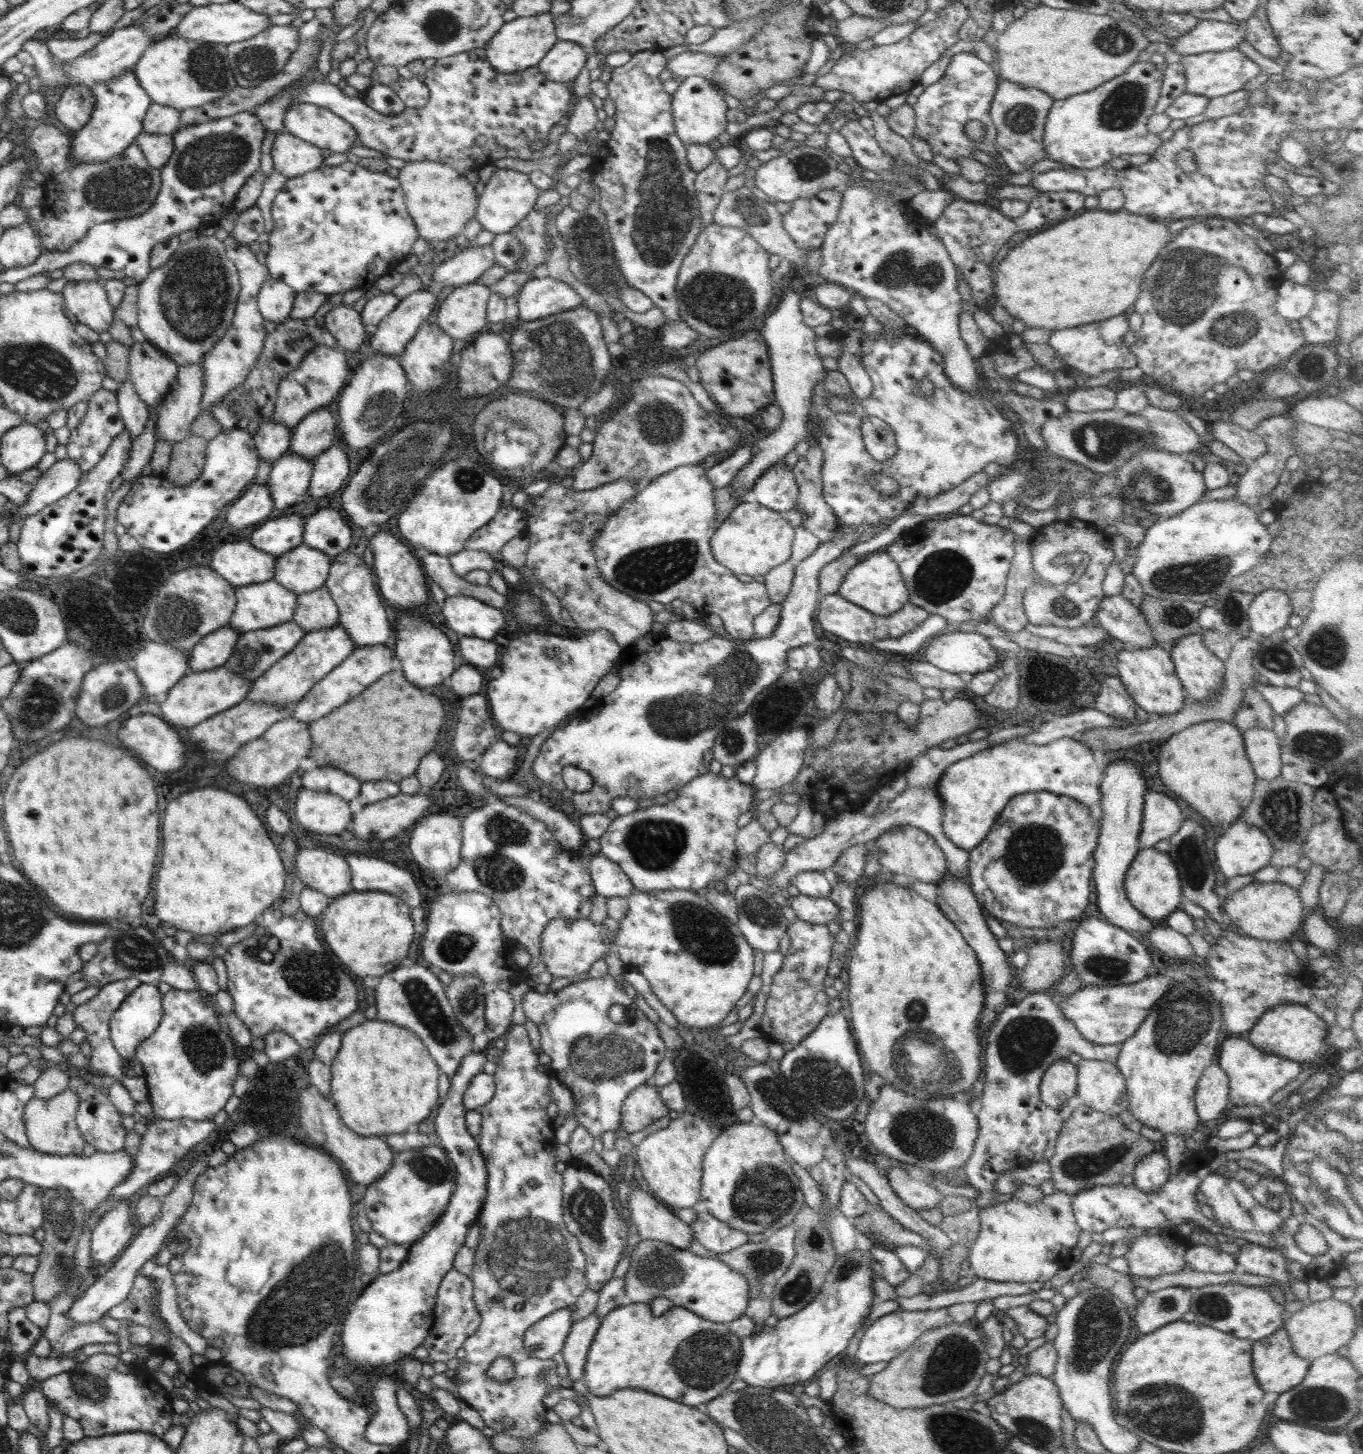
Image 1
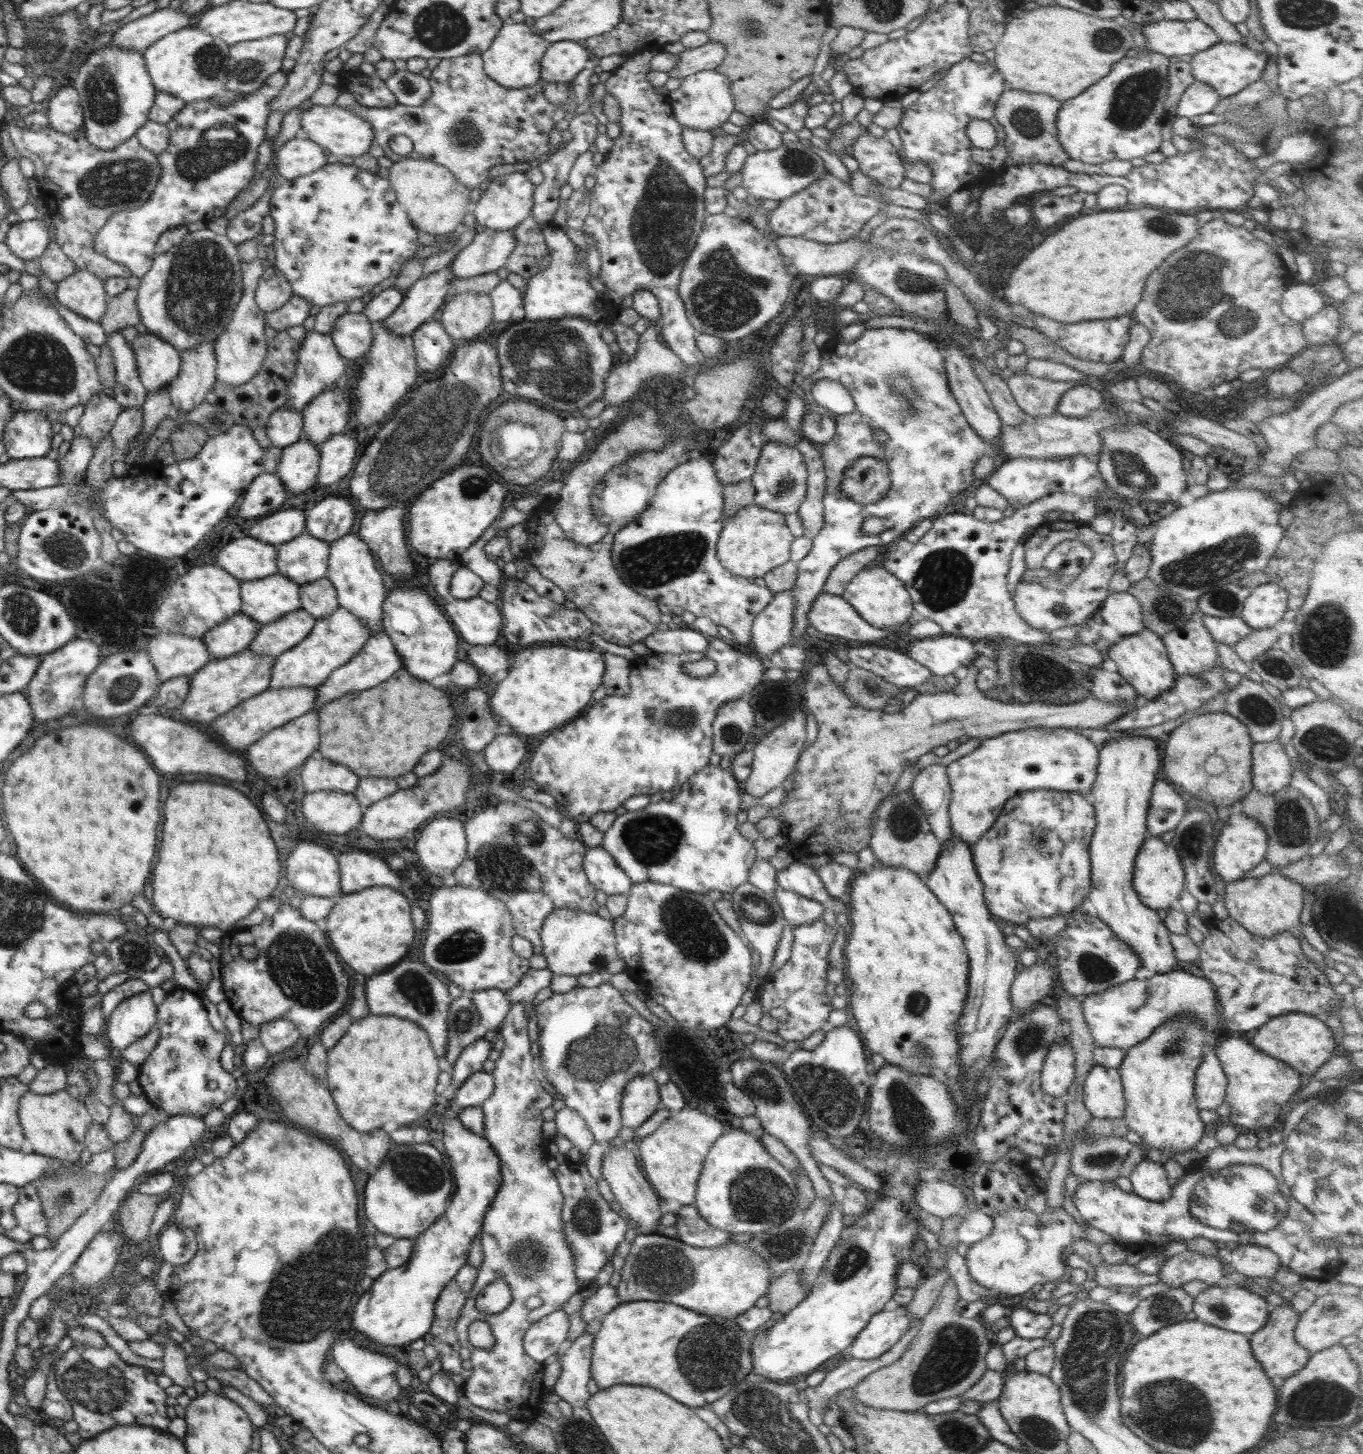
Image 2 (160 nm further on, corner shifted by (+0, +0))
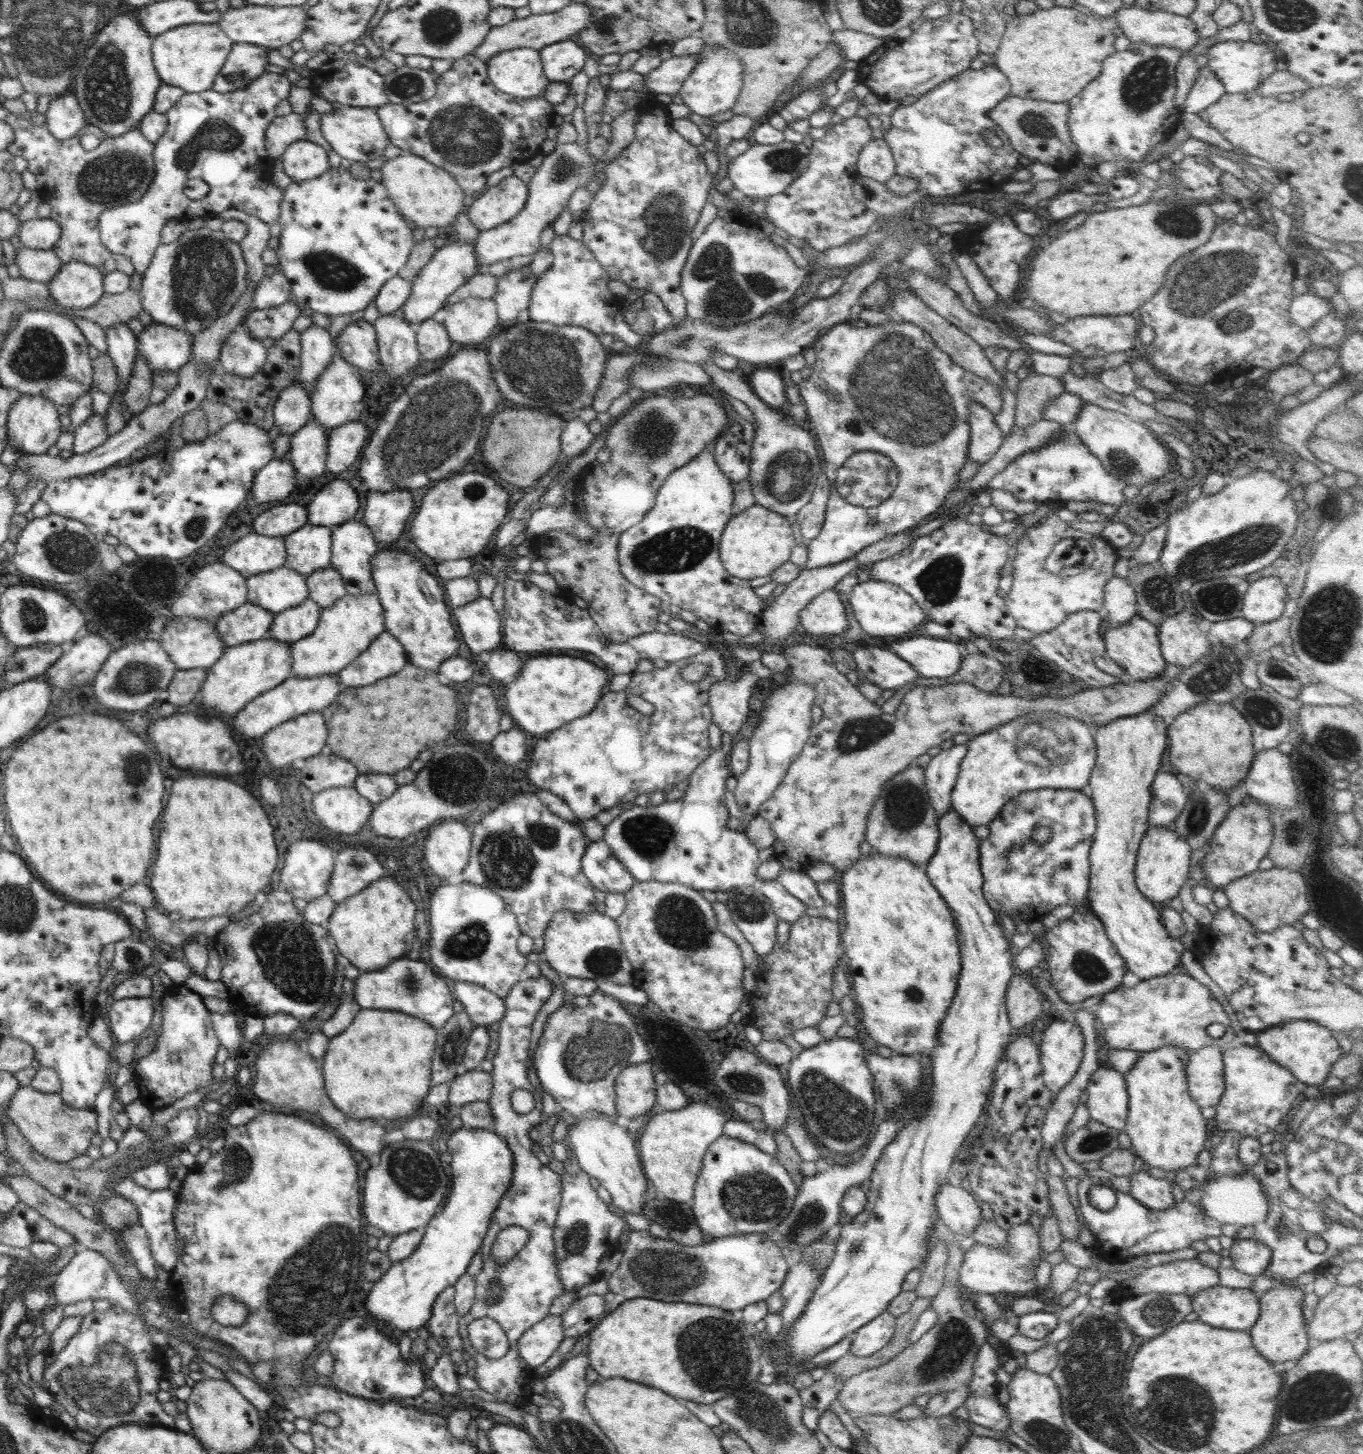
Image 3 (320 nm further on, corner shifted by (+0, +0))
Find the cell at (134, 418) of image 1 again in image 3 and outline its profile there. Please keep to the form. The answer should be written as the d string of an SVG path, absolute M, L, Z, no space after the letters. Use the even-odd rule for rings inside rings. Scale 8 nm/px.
M124 323L106 327L107 353L112 358L118 377L127 382L131 379L133 364L138 356L137 335Z

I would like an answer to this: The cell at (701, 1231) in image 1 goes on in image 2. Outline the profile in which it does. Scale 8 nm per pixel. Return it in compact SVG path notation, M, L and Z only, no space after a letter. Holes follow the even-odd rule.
M682 1205L676 1211L677 1220L672 1227L677 1230L677 1239L690 1246L716 1248L726 1243L734 1243L731 1233L708 1224L694 1205Z

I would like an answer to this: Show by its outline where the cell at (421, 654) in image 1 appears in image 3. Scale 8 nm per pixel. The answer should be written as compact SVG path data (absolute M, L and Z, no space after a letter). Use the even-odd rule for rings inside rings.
M398 546L383 547L371 559L371 571L380 604L384 607L386 631L400 642L414 666L438 670L440 662L456 654L460 642L452 627L452 616L444 590L436 576L428 573L423 563Z

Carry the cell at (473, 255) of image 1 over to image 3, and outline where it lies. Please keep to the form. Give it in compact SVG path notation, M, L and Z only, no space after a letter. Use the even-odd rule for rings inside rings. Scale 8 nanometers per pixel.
M576 141L558 143L554 151L543 154L536 163L535 175L527 182L528 198L526 206L508 222L503 222L490 230L482 230L474 241L475 253L481 270L487 271L494 263L508 261L514 256L528 256L538 252L541 247L540 234L544 228L552 227L554 221L569 205L569 200L575 190L586 188L592 183L594 166L598 159L588 151L583 150Z

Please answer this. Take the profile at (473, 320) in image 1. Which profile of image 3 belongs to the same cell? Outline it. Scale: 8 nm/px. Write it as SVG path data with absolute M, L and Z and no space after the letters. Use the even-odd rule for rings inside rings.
M468 297L454 304L445 305L444 309L447 315L442 324L445 326L449 337L454 342L468 346L470 346L470 344L479 344L492 334L492 330L494 330L497 325L504 325L499 320L497 304L492 298Z

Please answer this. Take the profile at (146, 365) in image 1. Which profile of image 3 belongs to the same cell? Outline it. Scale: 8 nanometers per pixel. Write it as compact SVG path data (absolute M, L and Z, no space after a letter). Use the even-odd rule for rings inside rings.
M156 322L144 326L142 332L137 335L138 354L146 359L154 375L162 373L178 374L180 367L184 366L193 356L192 343L193 336L186 331Z

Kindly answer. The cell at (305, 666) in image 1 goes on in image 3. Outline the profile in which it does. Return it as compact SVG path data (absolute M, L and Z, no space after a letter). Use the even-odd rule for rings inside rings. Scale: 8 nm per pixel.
M346 593L334 604L321 609L317 627L311 635L291 644L292 672L299 677L338 674L364 652L372 641L386 631L384 607L376 593L360 595Z

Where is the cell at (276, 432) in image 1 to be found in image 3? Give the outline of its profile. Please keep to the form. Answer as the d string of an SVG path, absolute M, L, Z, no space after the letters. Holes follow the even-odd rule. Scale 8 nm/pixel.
M292 381L278 395L274 409L274 426L280 435L292 436L312 418L310 398L307 390L298 382Z

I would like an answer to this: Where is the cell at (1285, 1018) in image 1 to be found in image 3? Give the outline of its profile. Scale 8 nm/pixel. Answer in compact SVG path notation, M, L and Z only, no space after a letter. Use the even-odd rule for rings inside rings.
M1289 1021L1254 1034L1258 1034L1256 1046L1276 1064L1287 1068L1300 1082L1308 1086L1308 1090L1314 1086L1322 1086L1330 1075L1331 1066L1343 1054L1337 1036L1324 1026L1311 1021Z

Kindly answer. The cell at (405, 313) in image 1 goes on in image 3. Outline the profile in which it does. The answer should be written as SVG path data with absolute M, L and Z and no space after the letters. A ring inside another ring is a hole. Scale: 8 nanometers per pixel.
M453 239L447 245L443 245L432 255L430 262L420 269L416 278L413 278L410 296L406 299L400 313L402 318L414 326L431 319L440 308L445 306L448 296L459 286L484 271L481 270L477 262L479 260L475 253L474 241L459 242L457 239Z

